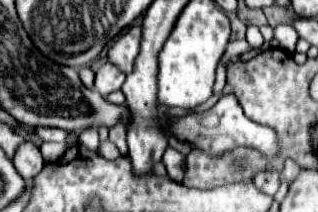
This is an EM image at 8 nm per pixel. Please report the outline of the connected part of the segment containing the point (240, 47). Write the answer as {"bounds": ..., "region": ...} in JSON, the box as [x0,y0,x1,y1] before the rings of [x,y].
{"bounds":[222,39,250,63],"region":[[[242,39],[242,41],[232,41],[228,47],[226,47],[226,53],[224,53],[224,59],[222,59],[222,63],[230,63],[230,57],[234,57],[234,55],[242,55],[242,53],[246,53],[246,51],[250,51],[250,45]]]}

